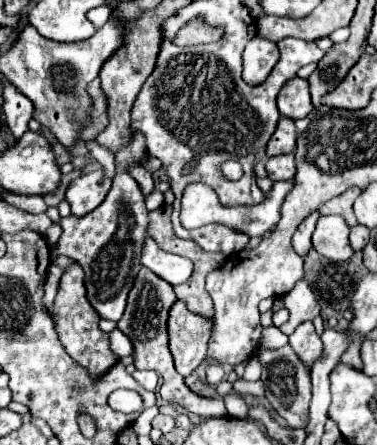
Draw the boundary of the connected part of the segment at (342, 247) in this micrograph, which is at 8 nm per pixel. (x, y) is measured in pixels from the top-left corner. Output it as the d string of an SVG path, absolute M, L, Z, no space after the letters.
M338 215L320 217L312 235L312 247L330 261L348 261L354 251L348 243L350 227Z

